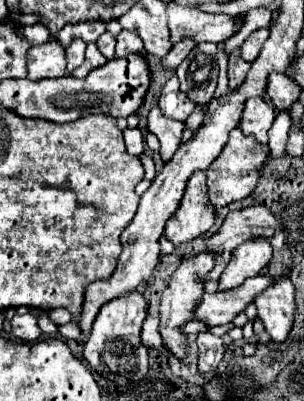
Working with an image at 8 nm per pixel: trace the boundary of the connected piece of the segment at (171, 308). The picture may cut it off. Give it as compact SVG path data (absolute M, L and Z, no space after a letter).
M210 251L208 253L200 253L200 255L192 257L192 259L184 259L182 265L172 275L168 289L162 295L162 303L160 303L160 335L162 335L164 343L166 343L166 347L176 357L184 357L184 353L186 353L186 349L184 349L186 337L178 331L178 327L194 317L192 311L194 311L194 307L200 301L202 291L204 291L204 285L200 283L200 277L204 277L212 267L214 267L214 255Z

